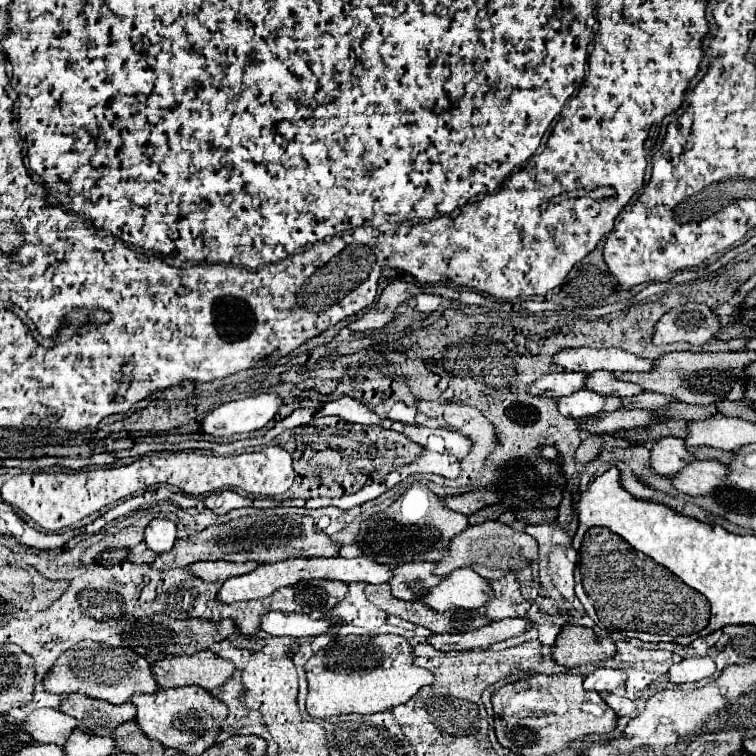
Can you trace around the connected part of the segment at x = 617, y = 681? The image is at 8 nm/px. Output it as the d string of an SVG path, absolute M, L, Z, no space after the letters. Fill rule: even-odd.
M597 668L591 674L585 676L583 688L595 690L595 692L613 692L621 694L625 688L625 672L623 670L611 670L611 668Z

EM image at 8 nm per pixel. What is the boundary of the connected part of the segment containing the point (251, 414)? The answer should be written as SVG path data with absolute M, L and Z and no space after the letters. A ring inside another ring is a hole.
M257 394L221 404L203 418L201 432L215 438L255 432L277 414L281 404L283 400L273 394Z

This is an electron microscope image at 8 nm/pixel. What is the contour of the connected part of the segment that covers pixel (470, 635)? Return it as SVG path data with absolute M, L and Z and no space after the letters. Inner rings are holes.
M505 618L505 620L491 622L489 626L465 632L465 634L431 634L427 638L427 642L443 652L487 648L495 642L501 642L501 640L521 634L525 628L529 628L529 624L531 622L525 618Z

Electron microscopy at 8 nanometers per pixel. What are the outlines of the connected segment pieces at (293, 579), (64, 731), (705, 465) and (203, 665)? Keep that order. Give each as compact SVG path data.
M365 556L359 558L289 558L285 562L275 562L275 564L259 564L257 570L237 576L237 578L229 578L227 582L223 582L217 600L225 602L225 604L233 604L233 602L243 602L243 600L257 600L257 598L267 598L271 596L277 588L281 586L293 586L301 580L311 580L311 578L329 578L329 580L339 580L345 584L351 582L365 582L365 584L383 584L389 582L391 578L391 568L377 564L375 560L369 560Z
M41 708L33 710L25 718L23 728L35 742L63 746L69 734L75 730L75 720L55 708Z
M695 460L689 462L689 466L681 468L681 472L671 476L671 482L679 492L685 492L689 496L705 496L715 488L723 486L725 474L727 466L721 462Z
M203 650L191 656L169 656L151 664L151 672L161 688L181 688L181 686L201 686L215 694L225 680L235 672L229 660Z

